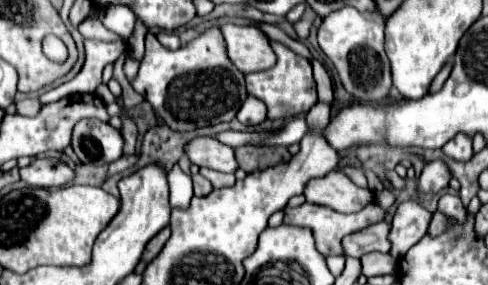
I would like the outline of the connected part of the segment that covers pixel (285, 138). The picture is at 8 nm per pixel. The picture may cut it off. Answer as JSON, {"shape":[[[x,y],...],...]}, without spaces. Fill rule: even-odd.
{"shape":[[[294,117],[294,121],[290,121],[284,129],[280,129],[280,133],[268,141],[264,141],[262,145],[282,145],[282,147],[290,147],[294,143],[300,143],[300,139],[304,137],[304,133],[308,131],[304,117]]]}

